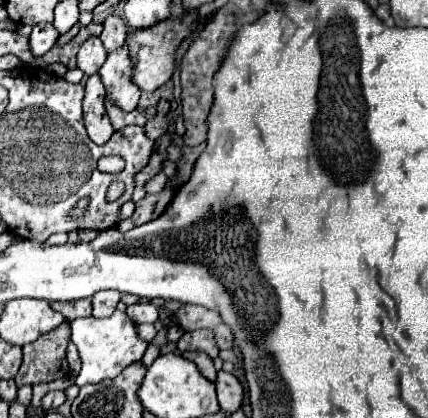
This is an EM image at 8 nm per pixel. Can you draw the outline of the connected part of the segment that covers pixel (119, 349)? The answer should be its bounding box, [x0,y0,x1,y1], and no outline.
[72,310,146,386]

